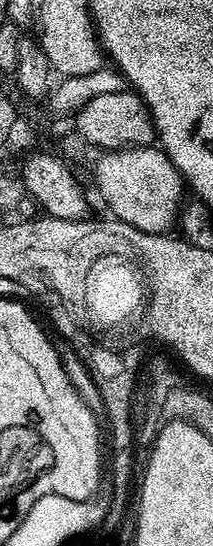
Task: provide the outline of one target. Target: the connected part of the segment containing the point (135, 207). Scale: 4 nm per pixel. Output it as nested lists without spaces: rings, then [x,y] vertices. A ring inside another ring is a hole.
[[[135,145],[99,156],[94,167],[94,183],[98,186],[99,197],[110,210],[107,212],[115,219],[153,235],[169,232],[173,223],[175,226],[183,202],[184,180],[165,151],[154,145]]]

